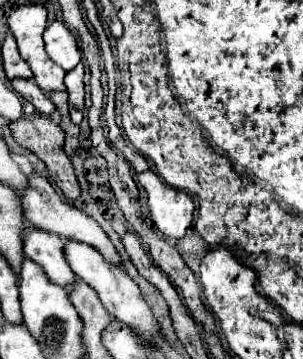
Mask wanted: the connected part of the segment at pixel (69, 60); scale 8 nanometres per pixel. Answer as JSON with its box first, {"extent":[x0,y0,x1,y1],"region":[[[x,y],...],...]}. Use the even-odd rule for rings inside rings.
{"extent":[43,21,81,71],"region":[[[59,21],[49,23],[43,33],[43,41],[45,41],[45,49],[47,49],[49,57],[59,67],[63,67],[65,71],[71,71],[75,65],[79,65],[81,53],[77,49],[75,37],[63,23],[59,23]]]}

